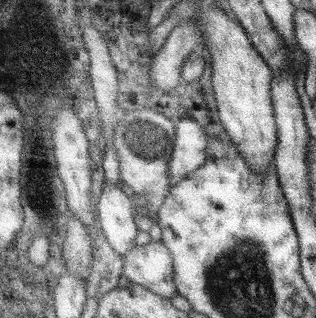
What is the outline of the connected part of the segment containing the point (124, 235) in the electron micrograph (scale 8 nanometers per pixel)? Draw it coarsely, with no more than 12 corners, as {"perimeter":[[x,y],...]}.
{"perimeter":[[106,184],[97,204],[108,246],[136,246],[131,196]]}

